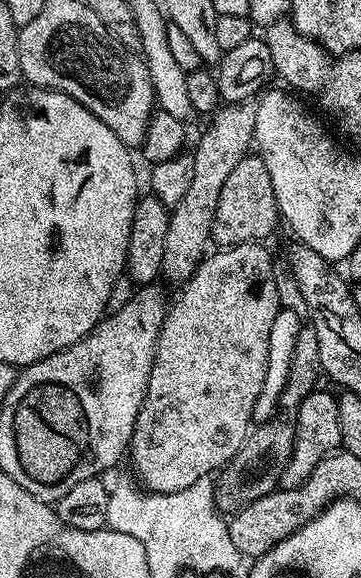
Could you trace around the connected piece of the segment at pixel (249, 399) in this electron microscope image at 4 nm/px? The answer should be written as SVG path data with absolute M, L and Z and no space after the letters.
M259 241L242 243L236 247L216 250L208 254L200 263L198 269L193 272L190 279L182 284L180 293L170 304L167 315L163 319L163 327L159 330L159 340L155 343L155 360L149 373L149 385L143 398L141 409L137 413L137 421L133 429L131 446L129 448L129 460L135 466L134 478L146 490L160 491L161 493L177 493L181 489L189 489L193 481L208 478L212 473L218 472L227 466L242 448L252 430L251 414L255 411L255 402L267 383L267 358L271 355L271 330L275 327L275 318L279 315L281 301L277 297L277 285L275 284L276 264L271 264L271 255L263 248Z

